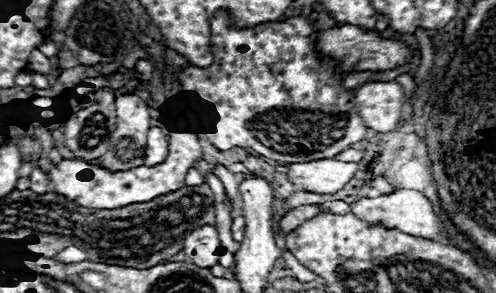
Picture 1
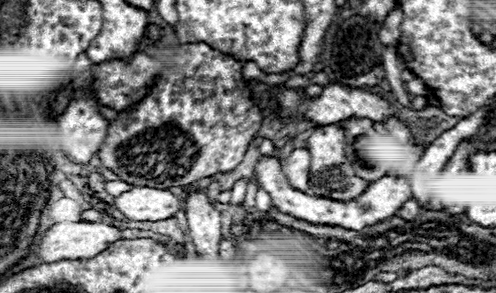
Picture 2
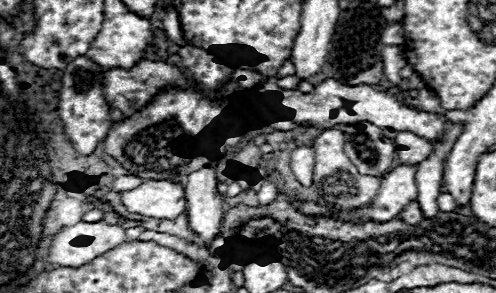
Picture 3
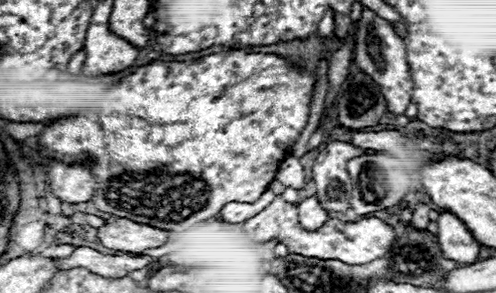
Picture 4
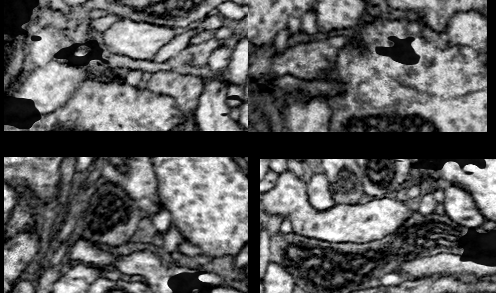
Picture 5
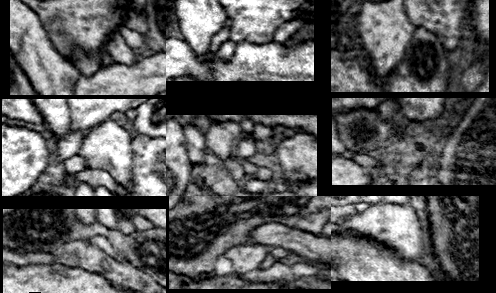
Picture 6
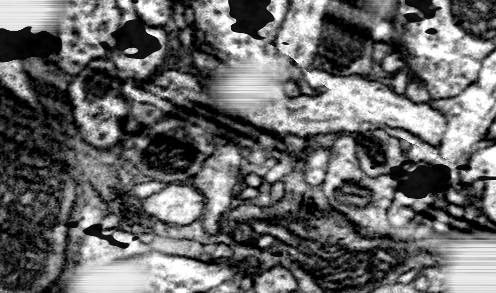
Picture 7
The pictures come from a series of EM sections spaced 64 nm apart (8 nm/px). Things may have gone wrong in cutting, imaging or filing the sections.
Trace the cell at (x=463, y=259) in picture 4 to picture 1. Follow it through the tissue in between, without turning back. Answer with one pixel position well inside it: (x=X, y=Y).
(x=4, y=165)

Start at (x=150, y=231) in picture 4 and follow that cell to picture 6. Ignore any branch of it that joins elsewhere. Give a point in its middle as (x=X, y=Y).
(x=341, y=176)

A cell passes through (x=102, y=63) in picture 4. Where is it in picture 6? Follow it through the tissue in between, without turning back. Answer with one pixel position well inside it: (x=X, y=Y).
(x=384, y=32)

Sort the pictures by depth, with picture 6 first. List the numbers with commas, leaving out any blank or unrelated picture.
6, 7, 3, 2, 1, 5, 4

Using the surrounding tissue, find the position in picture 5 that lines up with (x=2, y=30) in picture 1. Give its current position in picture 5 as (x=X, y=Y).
(x=204, y=196)

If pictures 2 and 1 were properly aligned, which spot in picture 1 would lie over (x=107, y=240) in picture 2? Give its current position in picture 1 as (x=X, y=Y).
(x=357, y=212)

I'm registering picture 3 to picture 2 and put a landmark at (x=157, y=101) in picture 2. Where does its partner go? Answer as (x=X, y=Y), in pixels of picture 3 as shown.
(x=156, y=102)

